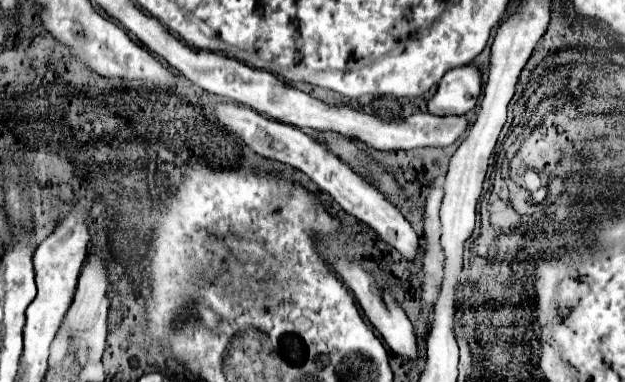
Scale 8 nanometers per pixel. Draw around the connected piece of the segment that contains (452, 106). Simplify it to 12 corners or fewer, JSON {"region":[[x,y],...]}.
{"region":[[475,65],[445,73],[427,113],[469,113],[481,91]]}

